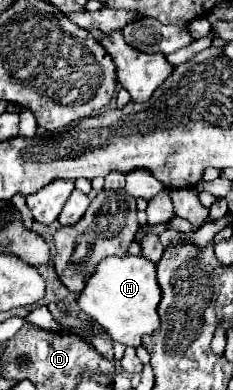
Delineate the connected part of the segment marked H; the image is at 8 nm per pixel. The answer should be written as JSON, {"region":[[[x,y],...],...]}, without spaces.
{"region":[[[107,257],[103,259],[93,275],[85,279],[85,287],[77,297],[77,305],[93,321],[105,327],[113,341],[139,347],[141,337],[159,327],[157,305],[161,291],[157,287],[155,265],[145,257]]]}

